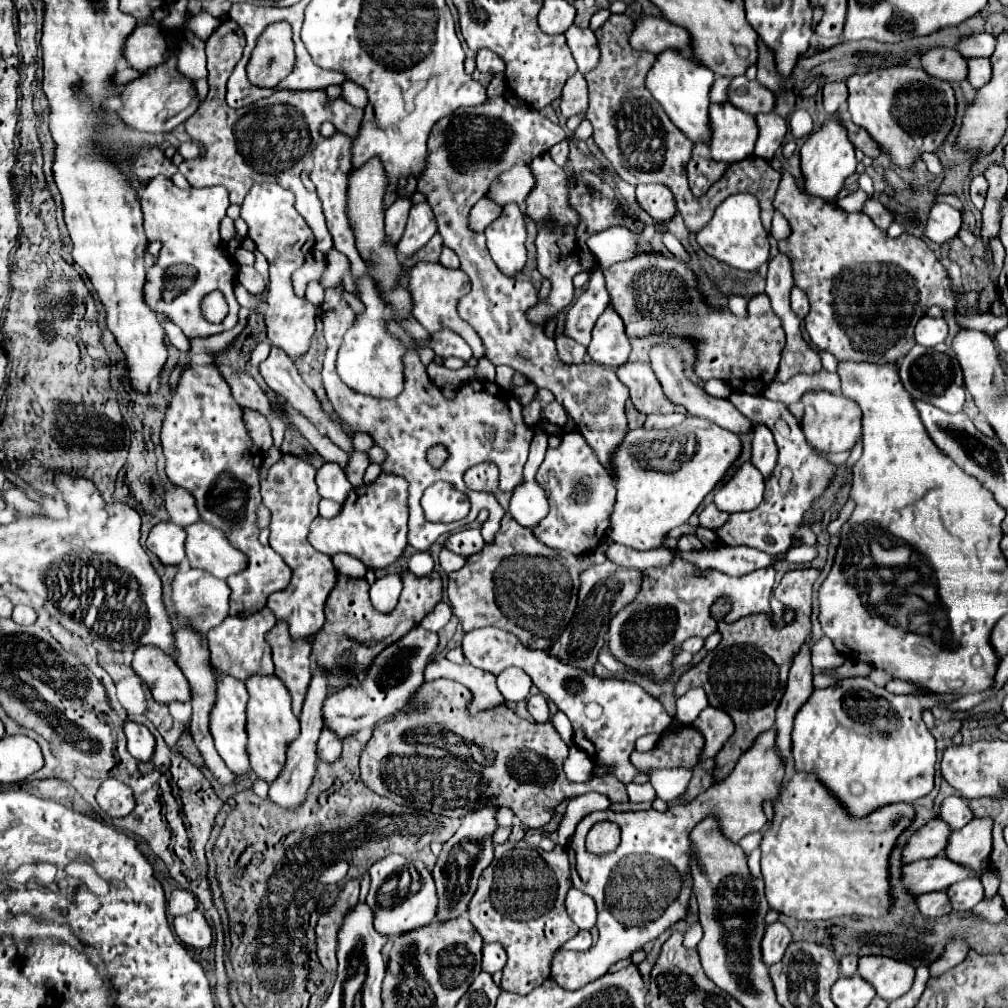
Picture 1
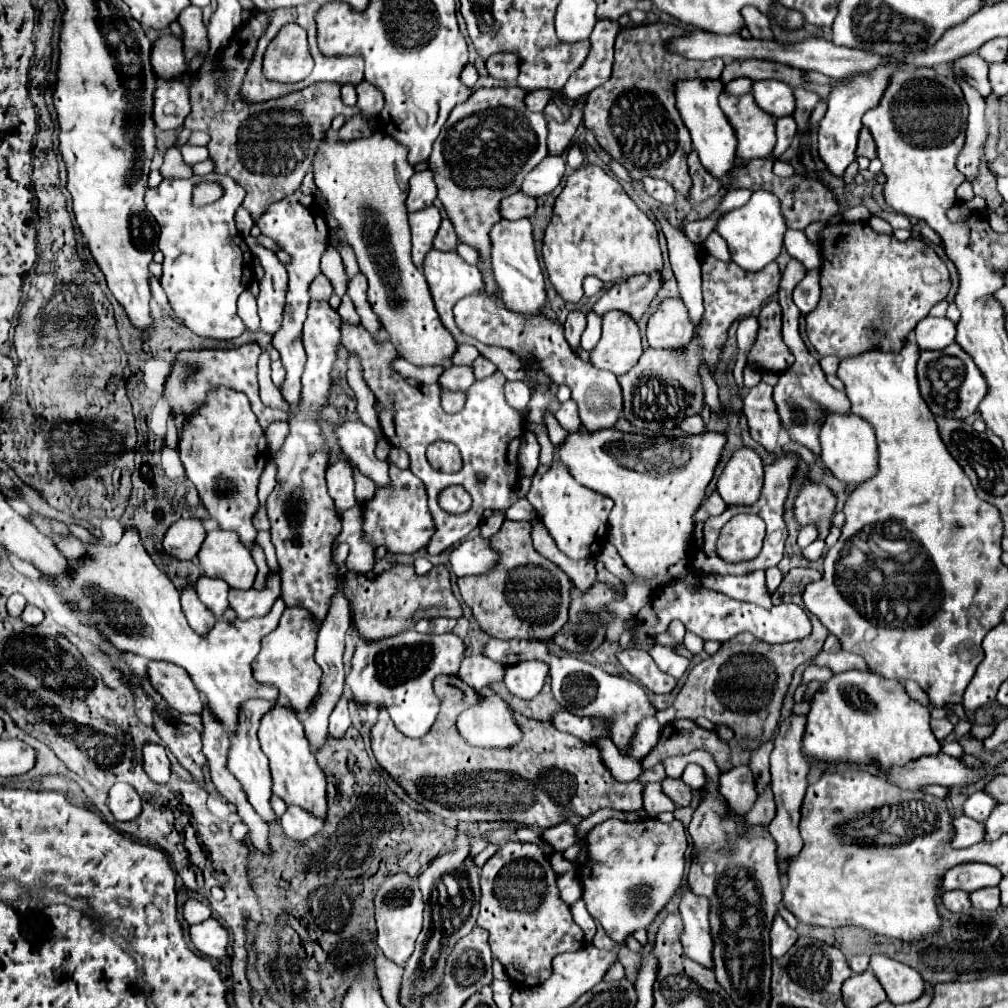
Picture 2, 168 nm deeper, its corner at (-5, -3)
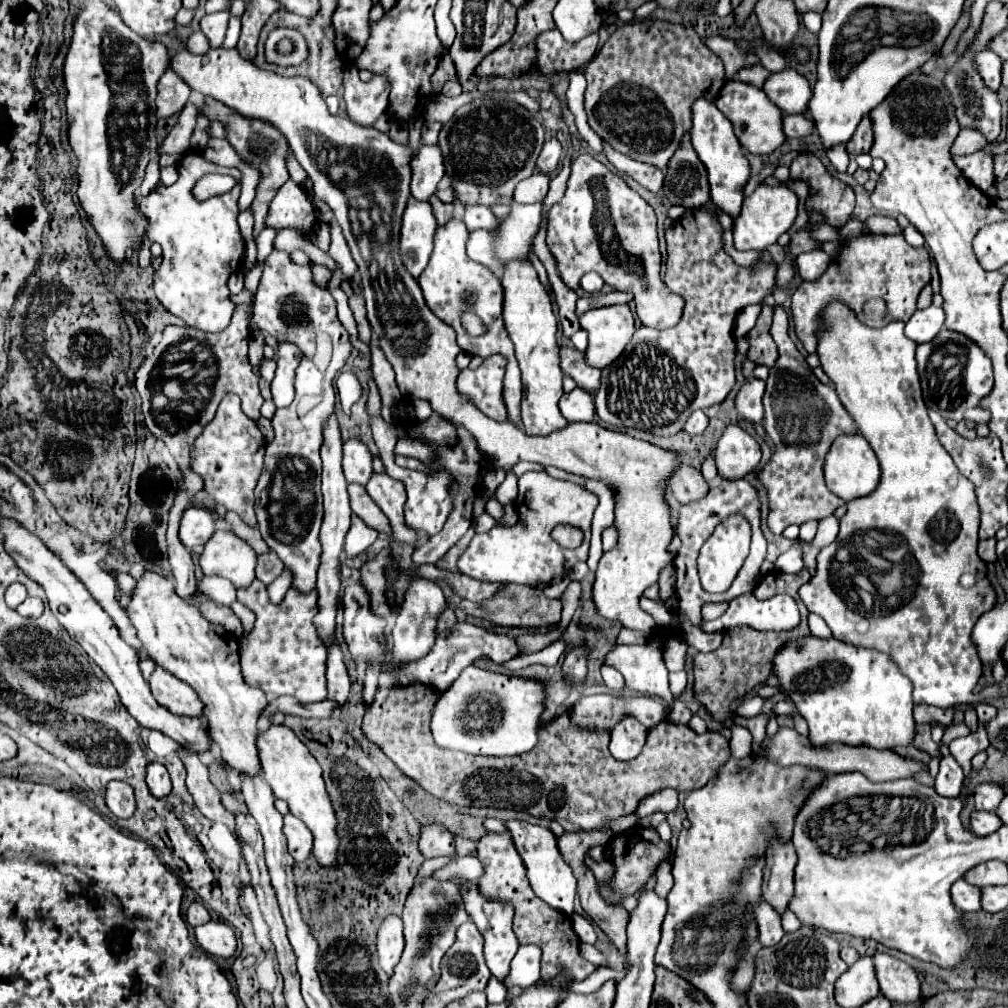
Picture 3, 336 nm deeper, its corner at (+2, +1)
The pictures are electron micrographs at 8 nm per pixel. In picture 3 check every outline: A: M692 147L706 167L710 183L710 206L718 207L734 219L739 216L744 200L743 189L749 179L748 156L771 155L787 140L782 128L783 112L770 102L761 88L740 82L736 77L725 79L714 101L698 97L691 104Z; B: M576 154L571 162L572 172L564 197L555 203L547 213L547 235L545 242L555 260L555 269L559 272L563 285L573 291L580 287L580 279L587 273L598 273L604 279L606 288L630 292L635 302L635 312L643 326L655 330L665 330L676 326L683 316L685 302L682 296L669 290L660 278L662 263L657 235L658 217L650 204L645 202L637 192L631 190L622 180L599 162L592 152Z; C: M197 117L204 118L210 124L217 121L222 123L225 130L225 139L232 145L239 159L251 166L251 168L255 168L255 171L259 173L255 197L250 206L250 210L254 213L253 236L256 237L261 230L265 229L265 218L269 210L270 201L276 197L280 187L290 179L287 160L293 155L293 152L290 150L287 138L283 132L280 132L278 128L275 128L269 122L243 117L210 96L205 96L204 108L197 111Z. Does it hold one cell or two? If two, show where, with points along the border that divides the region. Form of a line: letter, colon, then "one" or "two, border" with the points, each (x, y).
A: two, border (713, 101), (712, 103), (715, 107), (730, 122), (741, 148), (748, 155)
B: one
C: one

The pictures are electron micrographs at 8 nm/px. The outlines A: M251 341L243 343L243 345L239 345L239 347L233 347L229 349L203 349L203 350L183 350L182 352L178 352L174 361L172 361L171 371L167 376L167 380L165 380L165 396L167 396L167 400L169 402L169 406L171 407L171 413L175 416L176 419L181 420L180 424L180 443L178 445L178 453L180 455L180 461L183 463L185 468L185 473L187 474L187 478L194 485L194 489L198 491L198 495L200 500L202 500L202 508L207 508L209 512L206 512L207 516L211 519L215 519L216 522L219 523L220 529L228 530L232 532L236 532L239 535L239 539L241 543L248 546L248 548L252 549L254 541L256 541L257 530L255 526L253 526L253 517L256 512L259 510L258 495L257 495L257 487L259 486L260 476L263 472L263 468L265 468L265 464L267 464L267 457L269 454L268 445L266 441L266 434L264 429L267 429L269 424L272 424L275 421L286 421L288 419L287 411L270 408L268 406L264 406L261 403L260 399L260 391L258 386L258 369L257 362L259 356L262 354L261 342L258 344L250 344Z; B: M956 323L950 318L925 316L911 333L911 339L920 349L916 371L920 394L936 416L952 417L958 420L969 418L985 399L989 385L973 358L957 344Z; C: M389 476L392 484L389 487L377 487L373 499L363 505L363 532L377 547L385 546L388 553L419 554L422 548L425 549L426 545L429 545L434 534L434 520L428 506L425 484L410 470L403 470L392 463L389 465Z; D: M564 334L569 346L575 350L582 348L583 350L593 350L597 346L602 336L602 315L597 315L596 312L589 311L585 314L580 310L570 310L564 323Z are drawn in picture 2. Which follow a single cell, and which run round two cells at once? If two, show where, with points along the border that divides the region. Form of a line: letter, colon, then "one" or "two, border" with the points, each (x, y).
A: two, border (181, 422), (202, 406), (211, 389), (224, 386), (245, 394), (250, 410), (263, 429)
B: two, border (954, 341), (940, 349), (924, 349), (920, 351)
C: one
D: two, border (586, 314), (586, 325), (579, 339), (580, 347)

